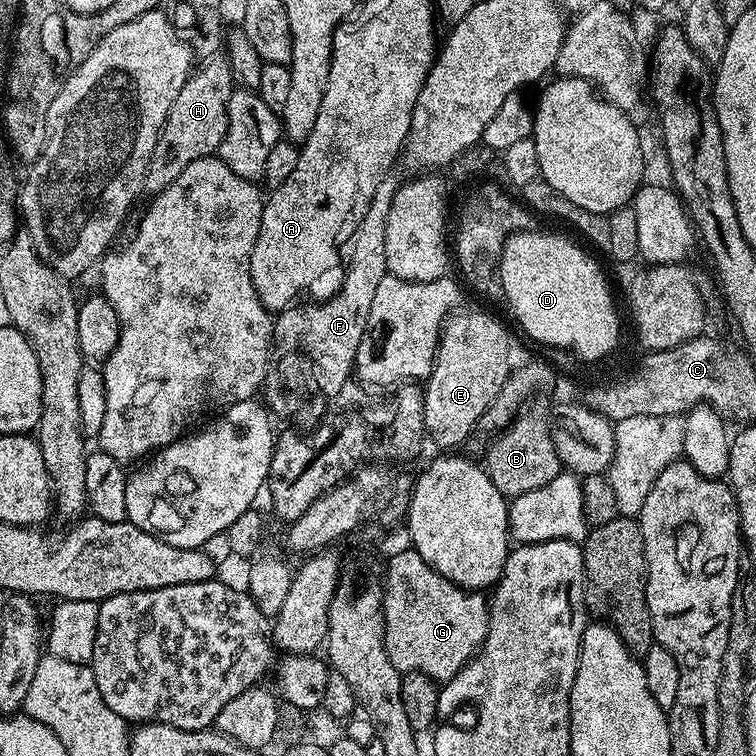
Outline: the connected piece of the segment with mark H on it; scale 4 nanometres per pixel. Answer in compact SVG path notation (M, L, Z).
M227 55L209 56L204 64L189 75L182 86L178 98L170 106L170 114L166 114L166 122L158 134L158 142L154 146L154 154L150 154L150 166L146 170L143 191L155 194L166 190L170 182L190 166L190 162L198 162L204 156L215 156L220 151L220 143L226 138L228 125L228 103L234 91L232 67Z

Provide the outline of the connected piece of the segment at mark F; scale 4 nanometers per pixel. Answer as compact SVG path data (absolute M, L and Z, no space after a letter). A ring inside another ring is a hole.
M390 174L378 182L374 198L358 226L352 244L352 257L348 260L348 273L344 276L344 285L325 304L316 304L313 308L289 306L279 313L274 320L274 340L288 354L301 351L303 344L312 340L312 348L320 352L318 376L322 388L328 392L340 392L344 383L354 376L356 358L360 355L360 343L368 332L370 305L374 303L374 293L378 291L378 282L389 275L386 266L386 218L390 214L392 199L400 189L401 177Z

